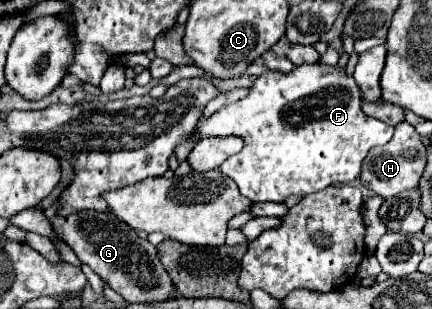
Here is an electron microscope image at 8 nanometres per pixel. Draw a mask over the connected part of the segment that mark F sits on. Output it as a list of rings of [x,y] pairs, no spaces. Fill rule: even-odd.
[[[323,62],[293,68],[293,72],[265,72],[251,86],[249,94],[211,118],[201,118],[197,128],[201,136],[241,136],[245,146],[239,154],[221,164],[221,172],[237,182],[241,194],[253,202],[285,202],[289,194],[313,194],[331,184],[349,184],[361,174],[367,152],[383,146],[393,136],[393,126],[367,116],[361,108],[361,92],[355,78],[347,74],[347,66],[329,66]]]

